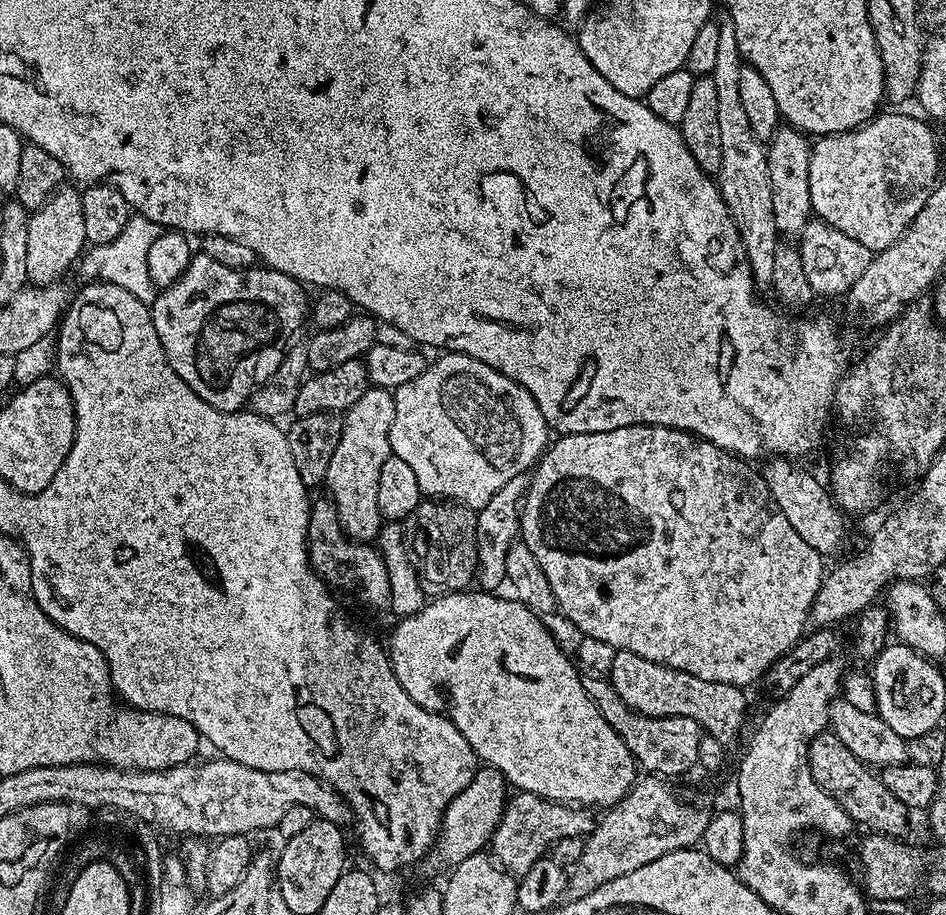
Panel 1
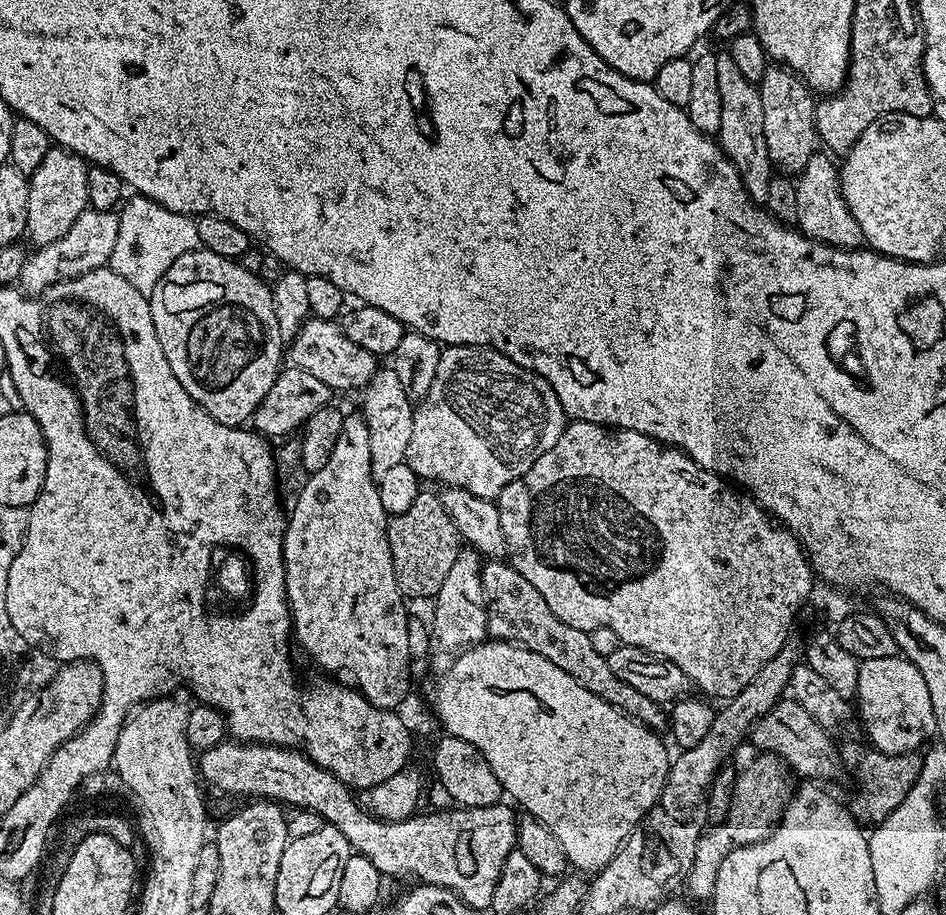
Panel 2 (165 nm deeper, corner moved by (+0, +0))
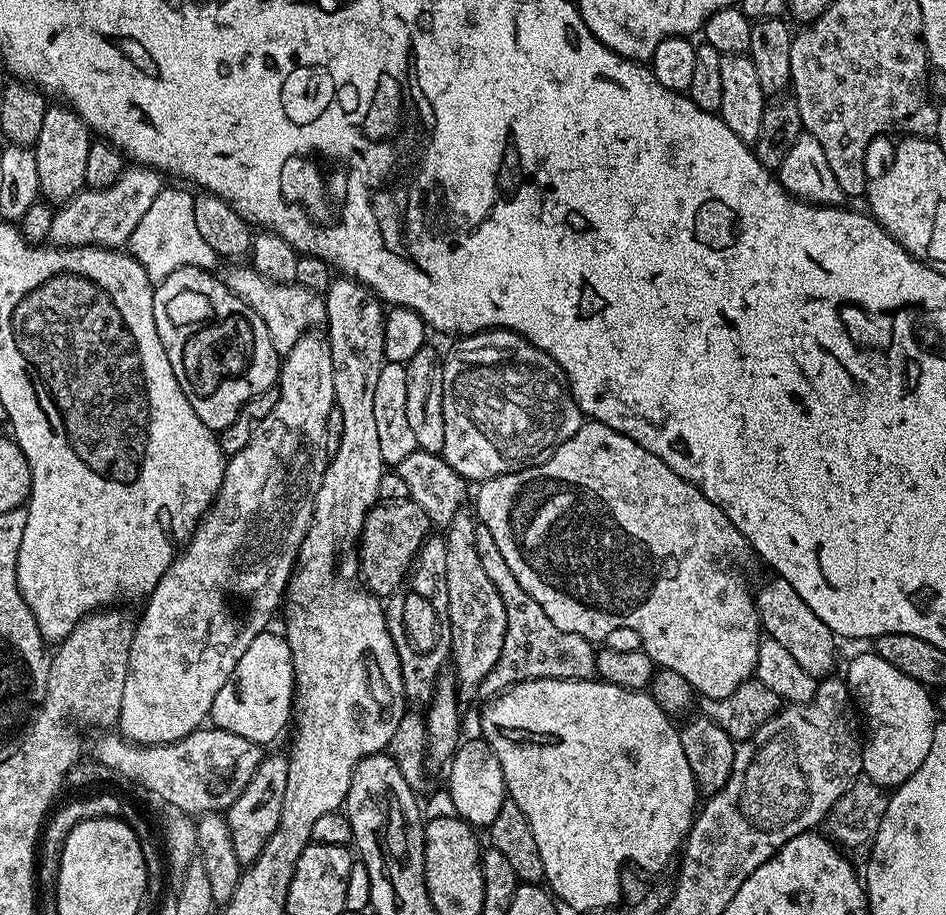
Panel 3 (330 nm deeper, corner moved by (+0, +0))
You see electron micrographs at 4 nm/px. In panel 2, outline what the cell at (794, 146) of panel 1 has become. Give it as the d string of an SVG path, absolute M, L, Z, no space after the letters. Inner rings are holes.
M783 66L767 68L758 87L762 98L762 135L766 138L772 167L784 174L799 174L806 162L810 162L810 158L818 152L817 101L808 85L795 72Z

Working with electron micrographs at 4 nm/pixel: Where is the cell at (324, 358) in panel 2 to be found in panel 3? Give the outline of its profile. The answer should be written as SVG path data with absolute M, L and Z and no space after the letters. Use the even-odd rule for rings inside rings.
M251 267L240 268L232 277L227 277L228 286L233 292L243 296L250 307L259 314L262 322L266 322L266 330L270 334L270 342L274 342L276 355L283 358L287 356L301 337L311 333L325 323L328 311L324 305L321 293L311 292L299 286L274 284L271 280L262 278Z

